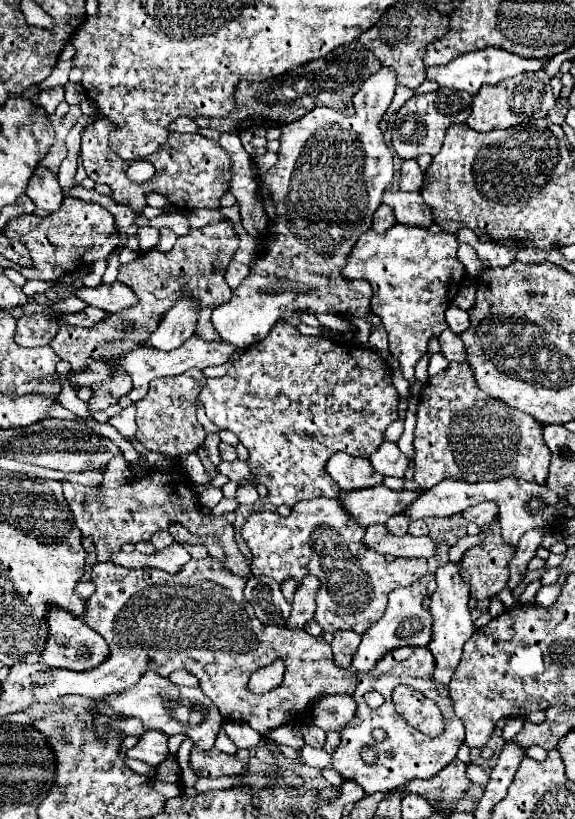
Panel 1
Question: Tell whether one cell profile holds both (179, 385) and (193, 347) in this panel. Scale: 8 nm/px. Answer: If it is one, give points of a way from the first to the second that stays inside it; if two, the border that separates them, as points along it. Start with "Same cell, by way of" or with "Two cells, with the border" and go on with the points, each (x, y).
Two cells, with the border (134, 403), (139, 402), (146, 396), (150, 382), (156, 378), (179, 376), (192, 368), (202, 371)

